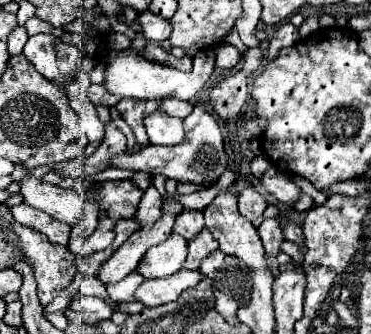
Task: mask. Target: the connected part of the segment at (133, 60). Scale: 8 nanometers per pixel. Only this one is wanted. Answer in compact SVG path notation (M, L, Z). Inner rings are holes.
M123 50L123 52L109 52L103 62L107 64L107 76L105 76L105 88L113 94L119 94L123 98L137 98L137 100L157 100L157 98L169 98L175 96L179 100L193 100L195 94L207 84L213 66L215 66L215 52L205 52L199 50L193 58L193 70L191 72L181 72L171 66L161 66L155 62L145 60L143 56L135 54L133 50Z

